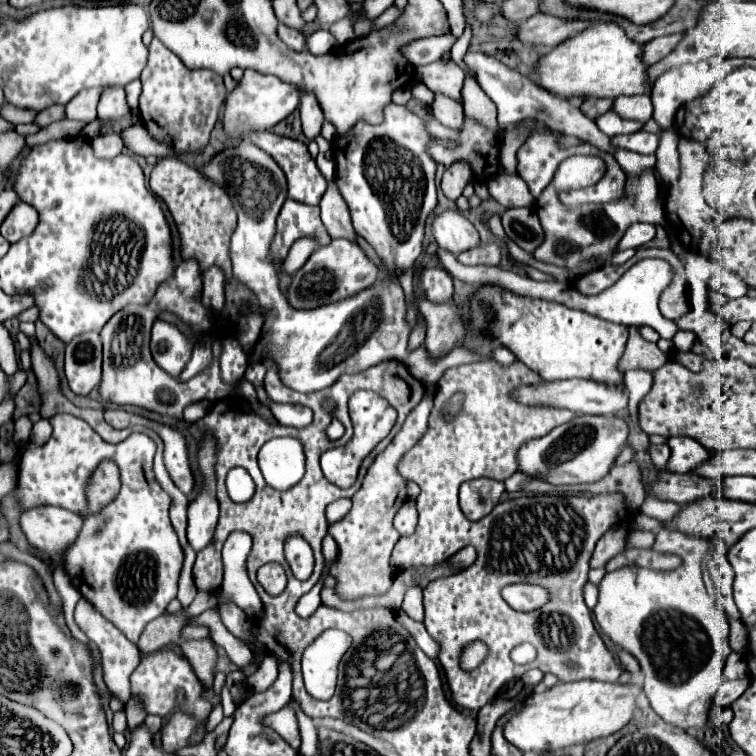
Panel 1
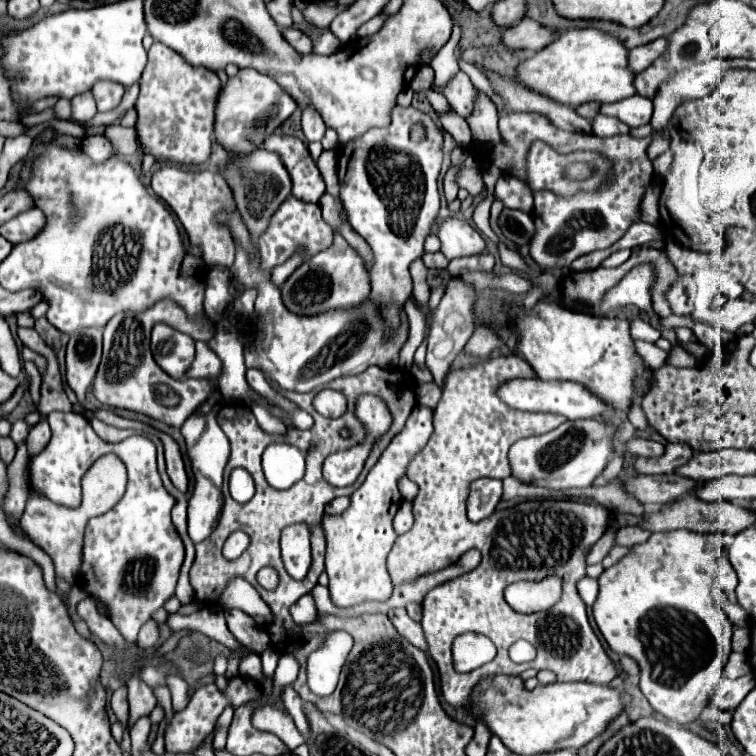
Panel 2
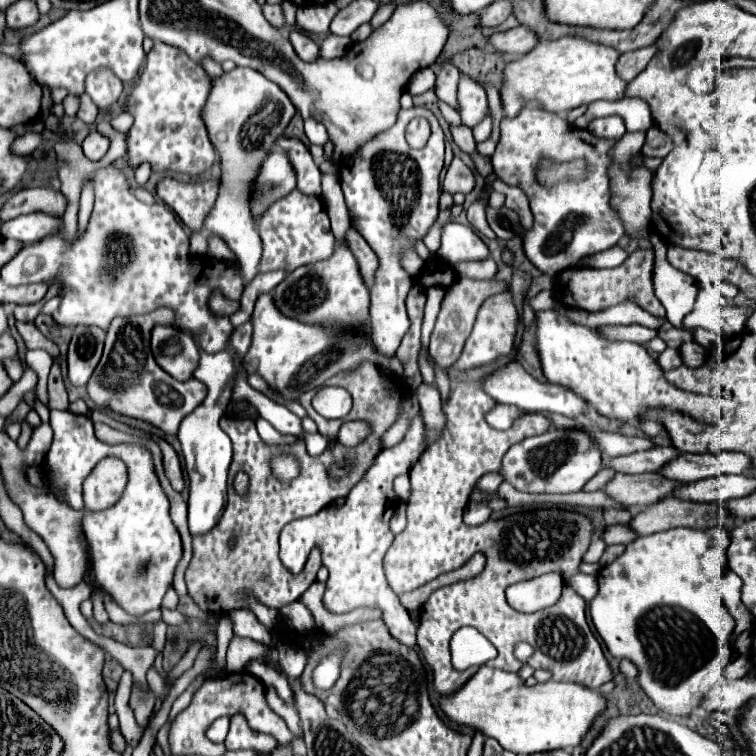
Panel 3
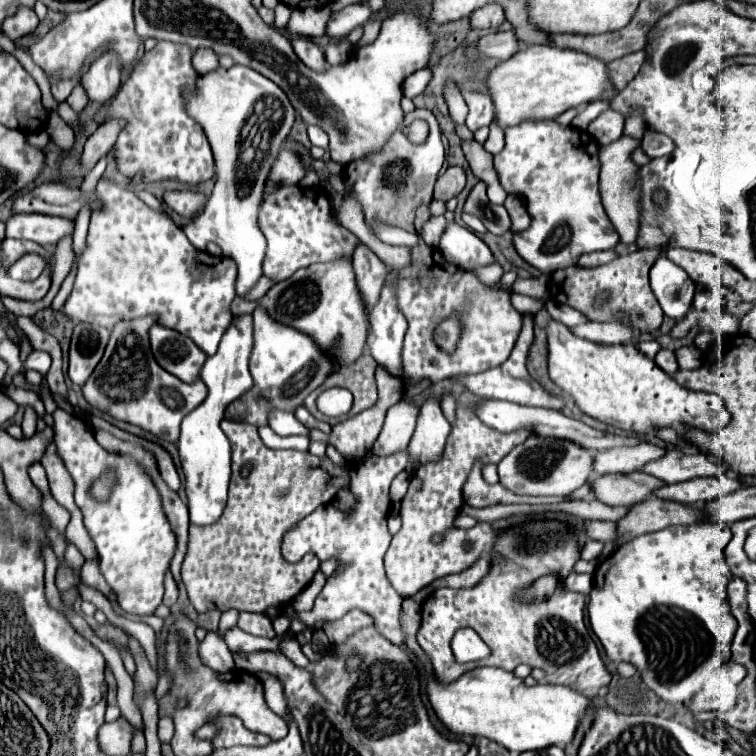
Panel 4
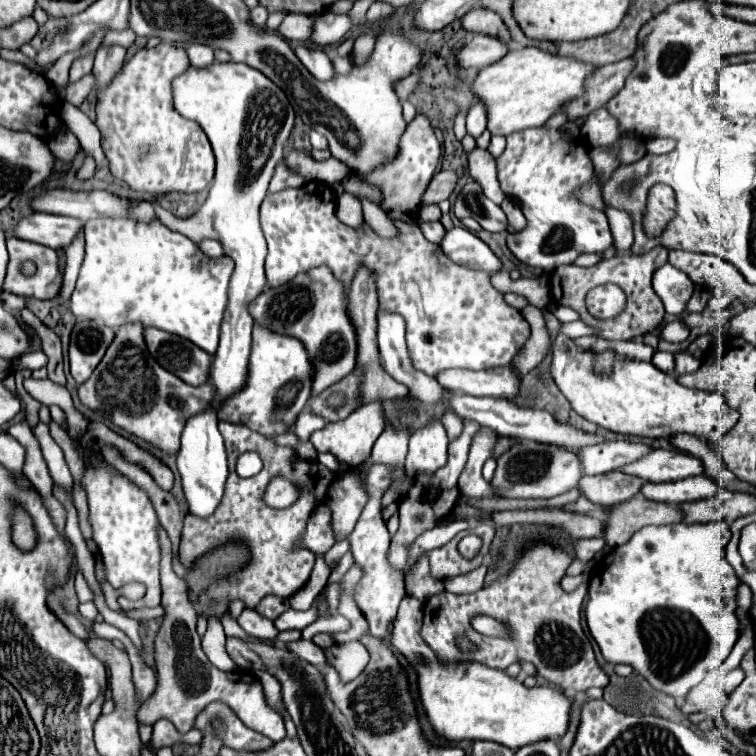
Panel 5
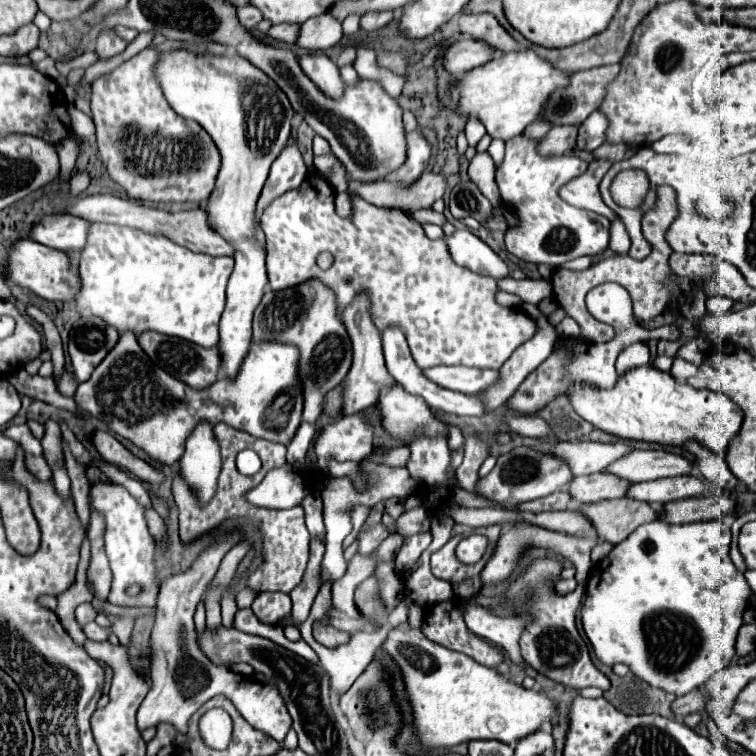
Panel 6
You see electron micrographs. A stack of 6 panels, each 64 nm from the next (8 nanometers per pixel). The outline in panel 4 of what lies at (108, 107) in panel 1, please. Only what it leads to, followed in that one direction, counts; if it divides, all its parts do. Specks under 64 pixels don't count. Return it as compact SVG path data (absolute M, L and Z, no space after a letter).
M104 52L100 58L94 60L88 74L82 78L82 84L90 96L90 100L98 100L106 104L122 82L120 58L114 52Z

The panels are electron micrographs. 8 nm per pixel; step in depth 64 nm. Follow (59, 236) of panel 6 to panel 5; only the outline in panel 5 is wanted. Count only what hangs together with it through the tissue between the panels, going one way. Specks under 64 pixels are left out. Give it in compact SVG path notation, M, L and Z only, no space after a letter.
M36 212L20 220L20 224L14 230L14 236L60 250L66 248L80 234L80 228L82 222L78 218Z

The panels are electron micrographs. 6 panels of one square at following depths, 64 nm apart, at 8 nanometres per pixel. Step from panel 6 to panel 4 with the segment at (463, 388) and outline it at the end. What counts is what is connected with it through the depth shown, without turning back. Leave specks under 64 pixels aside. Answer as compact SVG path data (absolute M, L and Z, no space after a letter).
M524 316L524 328L522 328L522 334L510 354L510 358L496 366L496 368L490 368L486 372L480 372L480 374L458 374L458 376L452 376L458 384L462 384L468 392L472 392L474 396L482 396L482 398L496 398L496 400L508 400L508 402L516 402L516 404L524 404L524 406L544 406L544 408L562 408L564 402L556 396L552 396L548 390L544 390L538 382L534 382L530 376L528 376L528 370L526 370L526 364L524 364L524 356L526 356L526 350L530 348L534 340L534 330L532 330L532 320L528 316Z

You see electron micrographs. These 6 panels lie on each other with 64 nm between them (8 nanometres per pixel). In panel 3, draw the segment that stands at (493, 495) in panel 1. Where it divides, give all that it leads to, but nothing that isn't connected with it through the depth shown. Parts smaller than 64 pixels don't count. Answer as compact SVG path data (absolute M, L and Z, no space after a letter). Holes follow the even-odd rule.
M488 472L488 474L484 474L484 476L478 480L478 486L480 486L480 490L484 490L484 492L488 492L488 494L496 494L500 482L502 482L502 476L500 476L498 472ZM470 502L468 504L468 508L466 508L466 512L464 512L464 524L468 524L468 526L478 526L478 524L482 524L482 522L486 522L488 518L490 518L490 514L492 514L492 510L488 508L488 504L478 504L478 502Z

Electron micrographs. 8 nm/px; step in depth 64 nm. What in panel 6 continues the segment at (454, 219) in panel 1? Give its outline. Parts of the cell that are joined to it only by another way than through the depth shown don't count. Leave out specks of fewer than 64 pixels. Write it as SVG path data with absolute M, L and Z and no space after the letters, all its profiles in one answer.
M456 230L446 238L446 242L450 248L450 256L458 266L482 276L490 276L494 280L508 276L506 262L470 230Z

